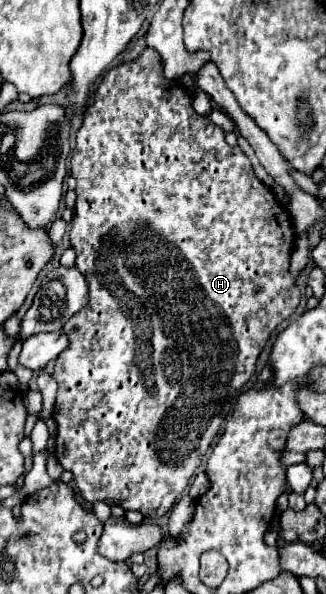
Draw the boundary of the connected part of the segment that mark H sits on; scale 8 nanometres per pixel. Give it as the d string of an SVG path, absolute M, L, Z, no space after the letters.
M153 49L143 51L133 63L115 65L105 73L95 91L93 105L87 107L83 125L77 131L71 175L77 179L77 205L69 233L71 247L77 255L75 267L85 275L89 285L89 303L65 323L63 329L69 335L71 345L59 355L53 371L53 377L59 383L53 411L53 419L57 421L55 457L65 471L73 473L73 483L85 501L105 501L107 505L119 505L125 511L141 511L147 519L161 517L175 505L197 471L239 395L237 389L251 379L257 357L267 345L271 333L281 321L291 317L299 305L301 293L289 273L289 259L295 243L291 217L289 211L277 203L273 191L255 175L247 155L237 145L227 145L221 127L195 113L191 107L191 93L187 89L183 91L179 81L167 81L163 77L161 59Z

